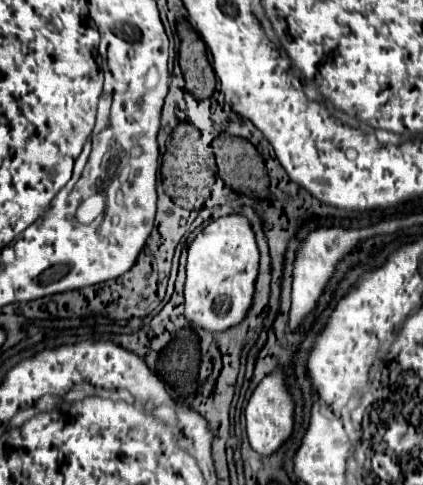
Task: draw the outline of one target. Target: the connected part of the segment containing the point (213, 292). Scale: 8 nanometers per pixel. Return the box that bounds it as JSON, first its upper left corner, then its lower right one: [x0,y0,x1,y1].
[185,214,259,332]

